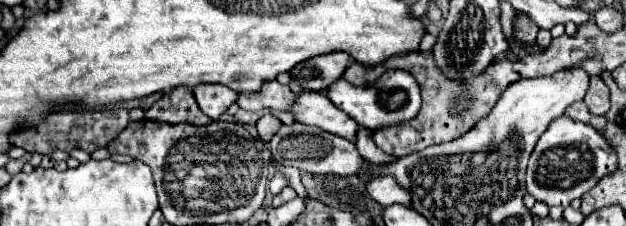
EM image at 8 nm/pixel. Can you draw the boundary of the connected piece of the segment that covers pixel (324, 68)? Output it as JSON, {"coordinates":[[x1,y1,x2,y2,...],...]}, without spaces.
{"coordinates":[[329,53,319,55,313,59,307,59,295,69,291,69,291,79,299,83,303,91,325,91,333,81,343,77,343,71,347,69,349,55,347,53]]}

